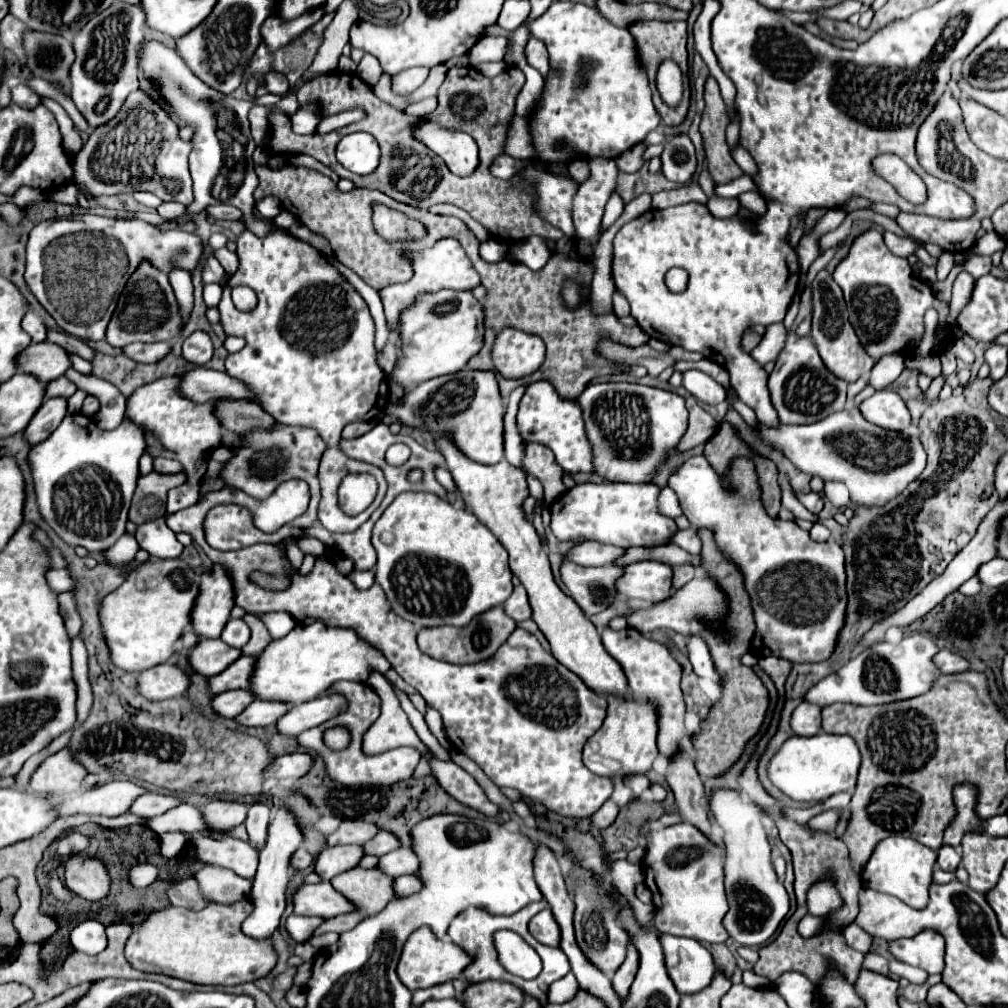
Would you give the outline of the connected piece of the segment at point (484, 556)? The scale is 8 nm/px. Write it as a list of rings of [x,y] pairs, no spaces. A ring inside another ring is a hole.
[[[403,492],[399,494],[389,508],[383,512],[383,516],[377,520],[375,528],[373,528],[373,546],[377,550],[377,566],[375,566],[375,580],[381,584],[381,588],[387,594],[389,604],[393,606],[393,610],[415,624],[417,630],[421,630],[421,626],[443,626],[443,624],[451,624],[451,626],[465,626],[465,622],[471,622],[471,618],[475,618],[477,614],[503,604],[511,592],[513,592],[513,584],[511,584],[511,570],[507,566],[507,550],[505,546],[501,546],[501,542],[497,540],[497,536],[485,526],[481,524],[471,512],[467,512],[465,508],[453,508],[447,500],[439,498],[437,494],[431,492]]]

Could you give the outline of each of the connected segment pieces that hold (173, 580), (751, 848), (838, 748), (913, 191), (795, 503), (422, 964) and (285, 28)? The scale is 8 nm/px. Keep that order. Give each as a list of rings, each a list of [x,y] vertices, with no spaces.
[[[179,558],[145,562],[137,570],[133,570],[127,576],[127,580],[103,600],[103,606],[99,612],[103,634],[113,654],[113,664],[129,672],[143,672],[147,668],[167,662],[175,654],[175,642],[181,638],[185,626],[191,624],[189,616],[195,606],[193,602],[197,600],[197,594],[199,594],[199,576],[193,572],[193,568],[187,562]]]
[[[717,790],[711,798],[711,814],[715,824],[725,832],[725,892],[729,898],[729,914],[725,916],[725,928],[733,940],[743,946],[765,944],[779,928],[781,920],[789,912],[789,896],[771,864],[769,834],[761,824],[761,808],[743,802],[735,790]]]
[[[815,734],[811,738],[793,736],[781,746],[769,764],[771,782],[781,788],[787,796],[799,802],[823,802],[837,792],[853,792],[861,754],[851,736],[837,734]]]
[[[881,154],[871,162],[871,168],[877,176],[885,178],[889,184],[895,186],[895,190],[915,202],[915,204],[923,204],[925,202],[925,184],[923,180],[895,154]]]
[[[779,474],[779,484],[783,484],[783,506],[787,508],[787,510],[791,510],[797,518],[803,518],[803,520],[817,520],[817,516],[815,514],[811,514],[797,498],[795,498],[795,494],[793,494],[793,488],[789,486],[789,482],[787,482],[787,476],[785,474]]]
[[[421,926],[405,942],[405,948],[403,948],[403,954],[401,954],[401,960],[399,960],[399,966],[397,966],[397,974],[399,974],[401,982],[413,992],[417,988],[431,988],[431,986],[443,984],[443,982],[451,982],[471,962],[473,962],[473,958],[461,946],[447,942],[447,940],[439,940],[431,932],[431,928]]]
[[[323,8],[305,12],[293,20],[281,20],[281,18],[273,18],[269,16],[261,28],[263,32],[263,40],[267,42],[269,50],[273,50],[273,46],[281,46],[281,42],[289,42],[289,38],[293,38],[293,34],[299,34],[301,30],[305,30],[305,26],[311,26],[313,22],[317,22],[317,18],[321,18]]]

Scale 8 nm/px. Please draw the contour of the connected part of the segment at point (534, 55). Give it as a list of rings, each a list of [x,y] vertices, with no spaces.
[[[531,38],[527,48],[525,48],[525,54],[527,54],[527,62],[537,68],[545,78],[547,78],[547,72],[549,72],[549,56],[547,56],[547,48],[541,40],[537,38]]]

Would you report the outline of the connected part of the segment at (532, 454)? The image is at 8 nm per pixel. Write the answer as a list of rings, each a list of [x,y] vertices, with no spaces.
[[[527,444],[523,464],[535,478],[541,480],[541,484],[545,488],[545,502],[547,504],[551,504],[553,500],[557,500],[561,494],[567,492],[565,484],[561,482],[563,470],[561,470],[561,466],[557,466],[553,452],[545,450],[545,446]]]

